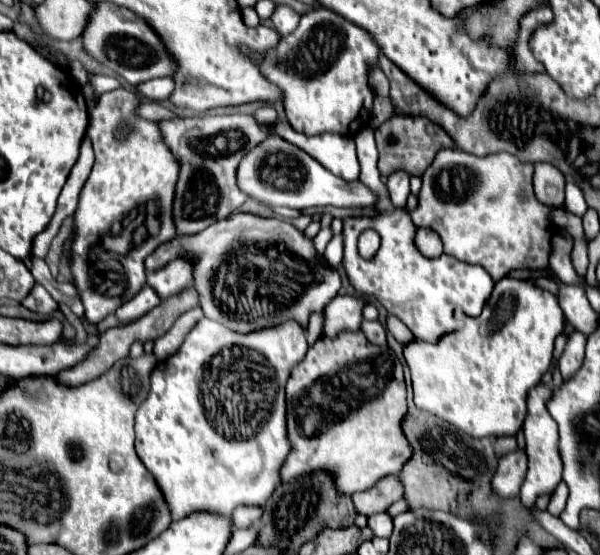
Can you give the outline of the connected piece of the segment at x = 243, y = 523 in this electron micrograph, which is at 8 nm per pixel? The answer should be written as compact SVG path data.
M238 507L238 509L234 509L230 519L236 529L242 529L242 527L250 527L250 525L258 523L260 515L262 515L262 509L258 509L258 507Z

